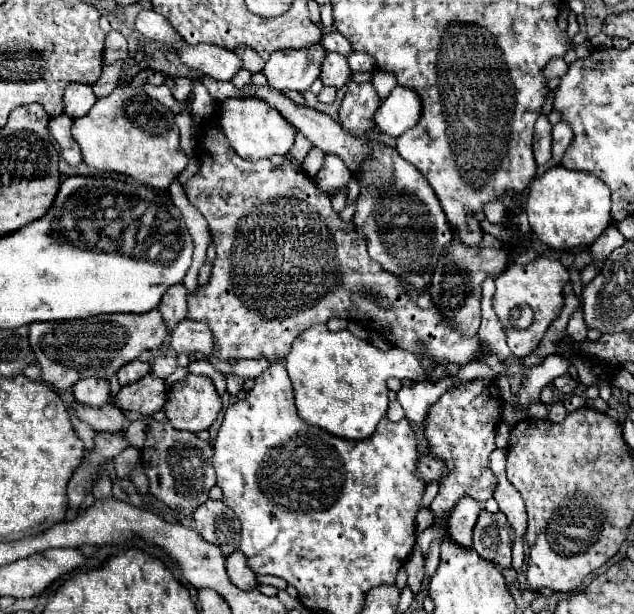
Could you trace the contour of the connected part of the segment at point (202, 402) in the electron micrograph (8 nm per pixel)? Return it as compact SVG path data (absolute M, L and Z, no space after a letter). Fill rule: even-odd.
M189 374L183 382L173 384L169 392L169 400L165 404L165 416L167 420L177 428L177 430L189 430L189 432L199 432L207 430L215 420L221 410L221 398L211 382L209 376L193 376Z

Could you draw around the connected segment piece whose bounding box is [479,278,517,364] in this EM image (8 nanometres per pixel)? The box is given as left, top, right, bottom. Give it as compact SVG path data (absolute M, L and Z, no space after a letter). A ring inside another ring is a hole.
M487 278L487 280L483 282L483 298L481 298L481 308L483 308L483 320L481 320L481 328L479 328L479 332L481 332L481 342L483 342L485 348L493 350L501 362L513 364L513 362L517 362L517 358L511 354L511 350L509 350L509 346L507 346L505 330L503 330L503 326L501 326L497 314L495 314L493 308L491 308L493 292L495 292L493 280Z

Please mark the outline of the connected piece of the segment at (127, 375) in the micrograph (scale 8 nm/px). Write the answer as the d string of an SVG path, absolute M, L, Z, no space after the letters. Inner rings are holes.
M133 360L129 364L125 364L119 372L117 372L117 378L119 378L119 384L121 386L127 386L131 382L137 382L141 380L143 376L147 376L151 372L151 366L147 362L139 362L139 360Z

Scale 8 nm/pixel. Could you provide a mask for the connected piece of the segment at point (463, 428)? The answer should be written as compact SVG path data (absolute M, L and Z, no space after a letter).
M469 380L449 386L441 398L429 406L425 418L425 438L429 442L429 452L447 464L447 474L439 484L439 494L431 502L431 512L435 514L435 524L425 532L417 534L417 546L425 556L425 578L431 578L439 566L441 538L445 536L447 520L455 504L471 496L477 502L485 502L493 496L497 488L497 476L489 468L489 454L495 446L495 428L503 412L503 398L495 382L489 380Z

